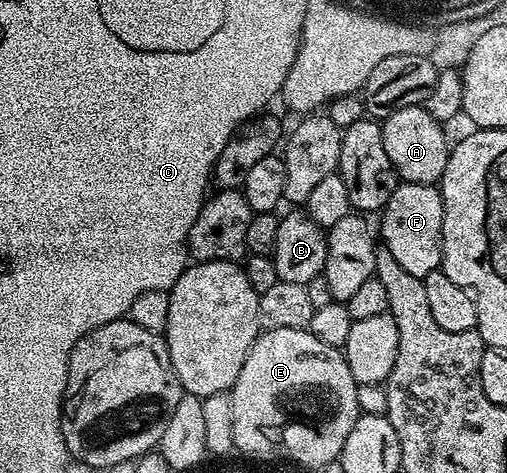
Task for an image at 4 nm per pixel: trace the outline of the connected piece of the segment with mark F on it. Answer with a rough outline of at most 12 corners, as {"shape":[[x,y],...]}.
{"shape":[[397,184],[380,217],[398,263],[436,260],[437,186]]}

